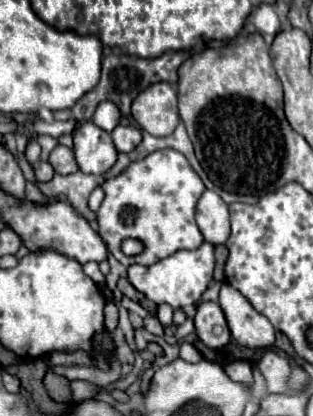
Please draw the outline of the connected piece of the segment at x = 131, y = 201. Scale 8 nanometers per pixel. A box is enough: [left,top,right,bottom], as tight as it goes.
[96,149,204,265]

